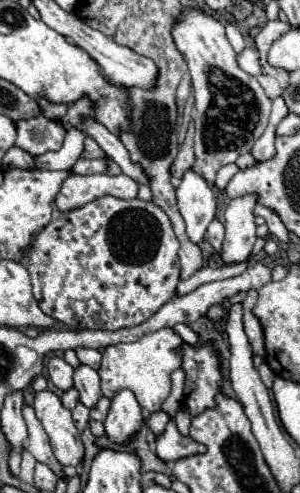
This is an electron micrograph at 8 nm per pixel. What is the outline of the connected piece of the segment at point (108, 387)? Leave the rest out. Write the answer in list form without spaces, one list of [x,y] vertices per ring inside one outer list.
[[[169,327],[153,331],[143,335],[135,343],[117,343],[109,345],[103,351],[101,367],[99,367],[99,377],[101,377],[101,393],[105,397],[113,397],[121,389],[131,389],[139,401],[139,405],[153,413],[159,411],[161,403],[167,399],[171,391],[171,373],[181,367],[181,355],[179,355],[179,345],[183,339]]]

